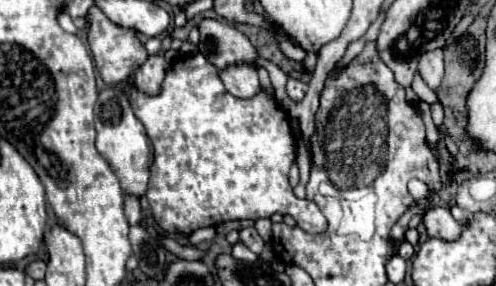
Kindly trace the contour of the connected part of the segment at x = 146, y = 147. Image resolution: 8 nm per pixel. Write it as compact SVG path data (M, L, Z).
M107 87L99 93L95 105L95 131L97 131L97 151L109 163L117 175L125 195L143 197L149 183L149 167L153 163L153 145L145 133L141 121L133 115L127 95L119 87Z

